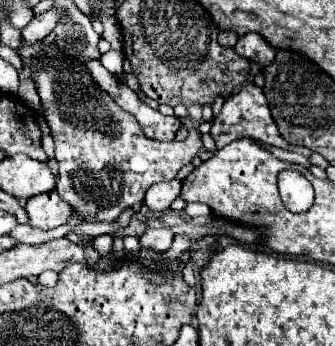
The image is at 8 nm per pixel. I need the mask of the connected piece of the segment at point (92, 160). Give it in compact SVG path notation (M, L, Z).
M43 42L33 46L23 44L21 60L33 72L33 82L41 96L45 118L53 130L55 160L59 162L59 178L55 190L65 202L71 204L75 214L85 218L87 222L117 220L125 208L143 202L143 196L151 184L173 180L179 168L189 164L203 146L201 134L195 128L189 130L189 136L183 142L147 140L143 132L139 132L139 124L135 124L135 118L129 112L123 112L123 108L119 108L111 98L105 96L105 92L91 80L87 68L77 60L63 56L63 52L59 52L53 44L49 44L47 48L43 46Z

